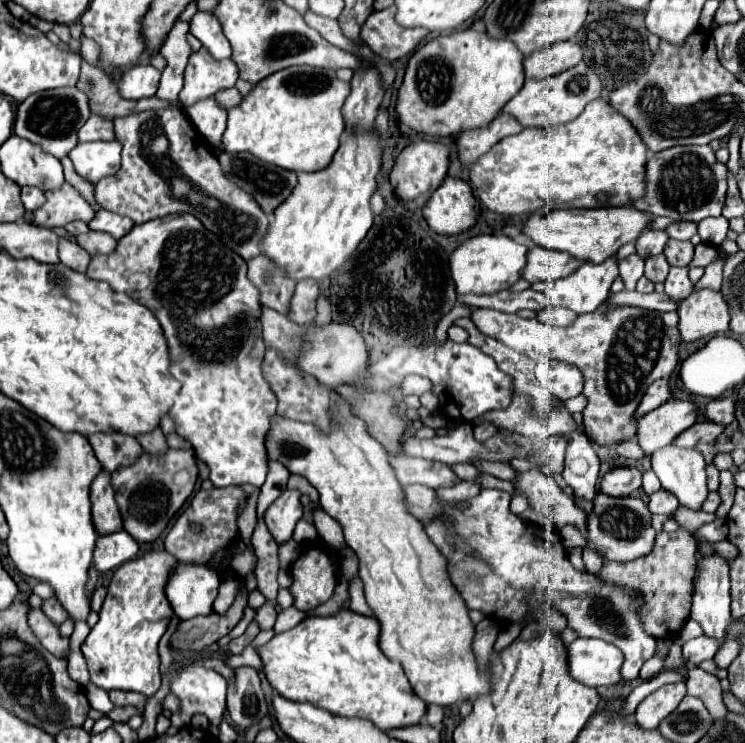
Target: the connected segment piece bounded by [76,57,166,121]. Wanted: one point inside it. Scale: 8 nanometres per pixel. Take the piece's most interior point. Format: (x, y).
(104, 99)

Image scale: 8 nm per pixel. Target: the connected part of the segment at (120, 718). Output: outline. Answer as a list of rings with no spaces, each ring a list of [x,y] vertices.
[[[114,707],[110,713],[106,713],[106,717],[112,719],[114,723],[126,723],[134,713],[136,713],[134,707]]]

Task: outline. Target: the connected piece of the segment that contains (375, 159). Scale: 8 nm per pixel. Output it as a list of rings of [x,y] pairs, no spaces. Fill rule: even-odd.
[[[376,133],[344,135],[326,169],[298,175],[296,187],[274,211],[274,221],[260,241],[262,255],[294,281],[322,281],[334,275],[358,249],[374,223],[370,197],[376,191],[380,155],[380,139]]]

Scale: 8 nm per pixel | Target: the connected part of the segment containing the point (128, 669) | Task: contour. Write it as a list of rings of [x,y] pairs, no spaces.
[[[152,551],[138,559],[120,565],[108,585],[100,619],[82,643],[82,653],[88,663],[90,681],[106,691],[136,691],[152,697],[160,689],[160,655],[158,643],[166,633],[172,617],[172,607],[164,595],[166,579],[176,559],[166,551]]]

